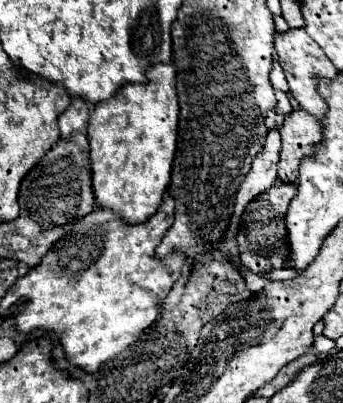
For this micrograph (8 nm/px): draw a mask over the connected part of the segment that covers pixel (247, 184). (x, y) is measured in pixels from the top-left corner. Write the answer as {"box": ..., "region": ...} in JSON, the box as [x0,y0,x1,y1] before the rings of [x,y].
{"box":[221,130,279,266],"region":[[[269,130],[267,140],[263,144],[263,150],[255,156],[255,162],[251,164],[249,174],[245,176],[243,184],[237,190],[237,200],[235,200],[235,212],[231,218],[231,228],[227,234],[227,240],[221,244],[221,250],[227,252],[233,262],[239,266],[239,250],[237,250],[237,242],[235,242],[235,234],[237,234],[237,224],[239,224],[239,216],[243,214],[245,206],[263,190],[271,188],[275,178],[277,178],[277,162],[279,162],[279,132],[277,130]]]}

